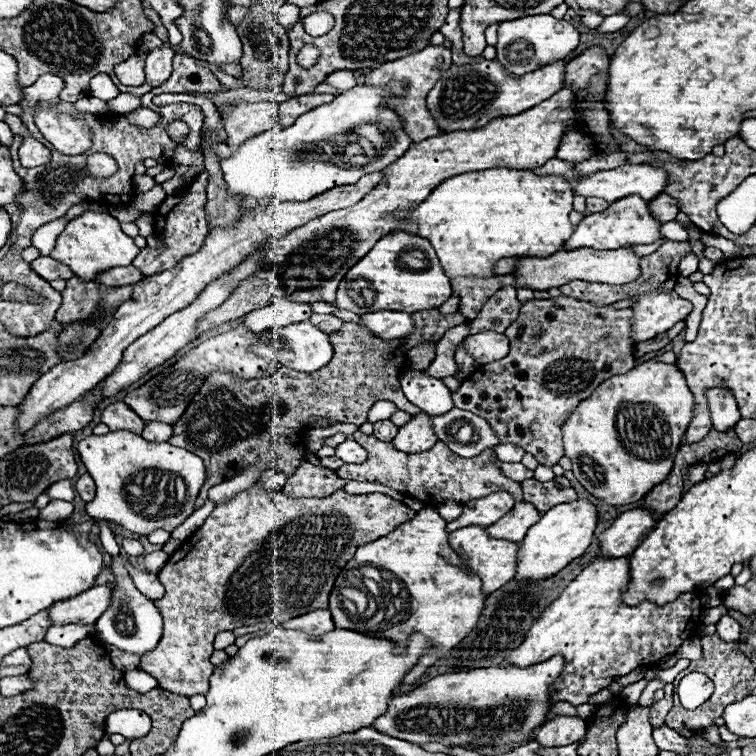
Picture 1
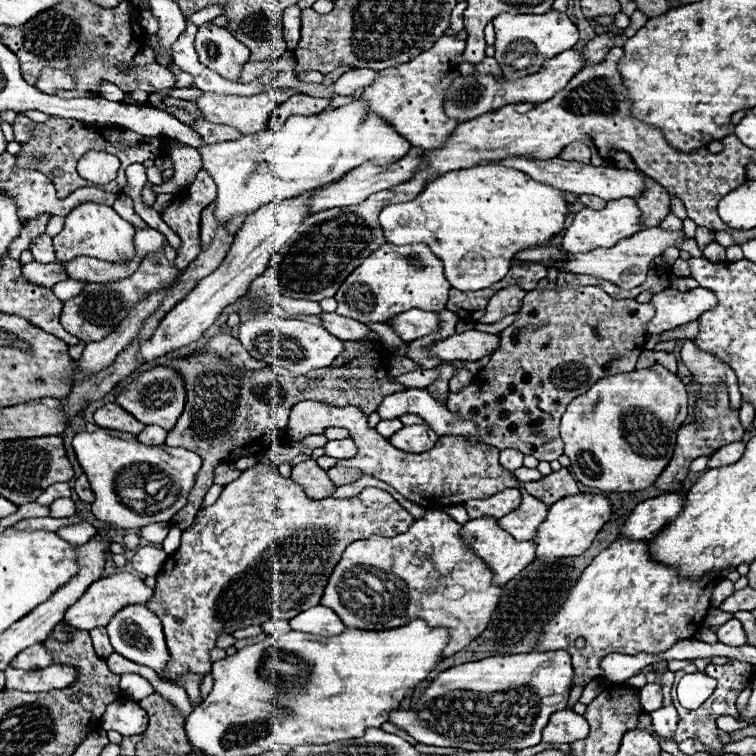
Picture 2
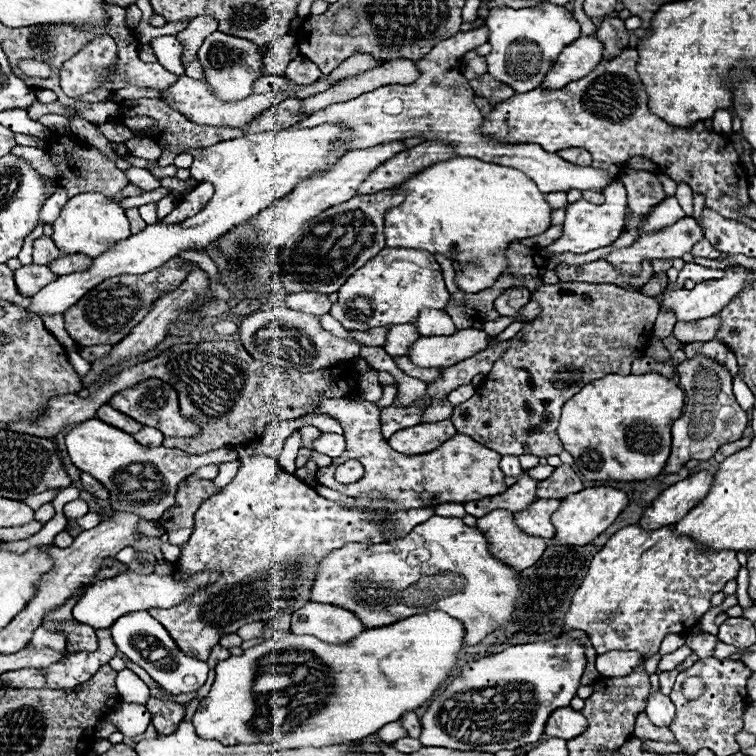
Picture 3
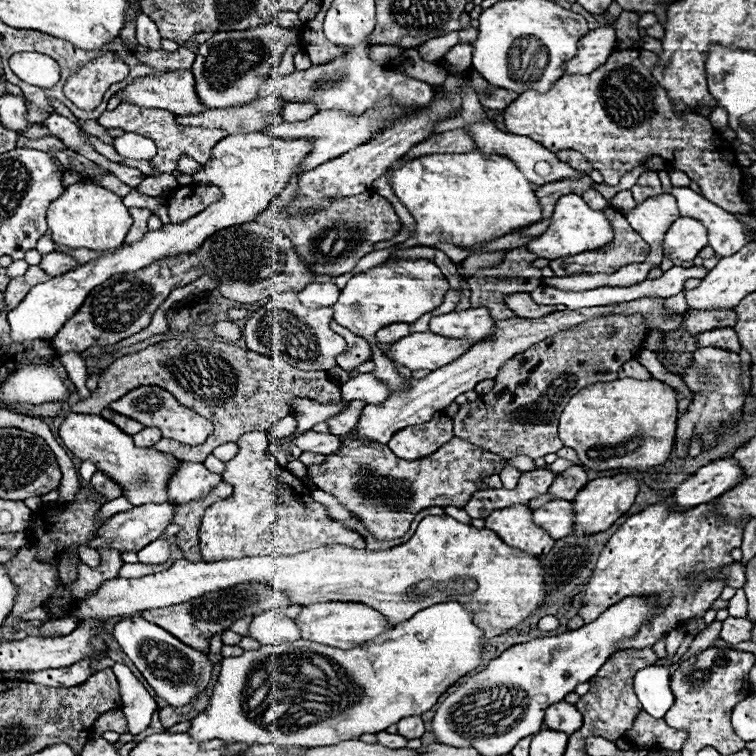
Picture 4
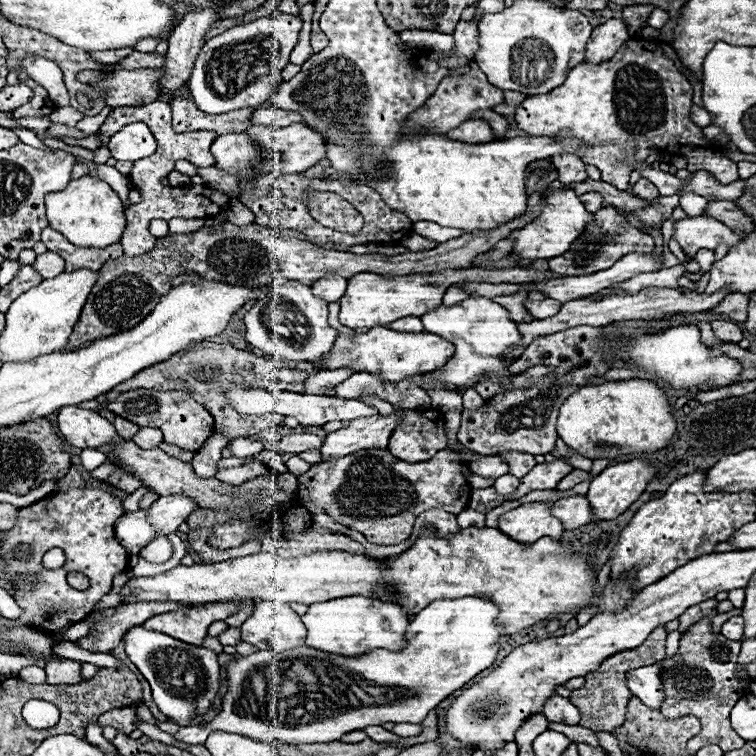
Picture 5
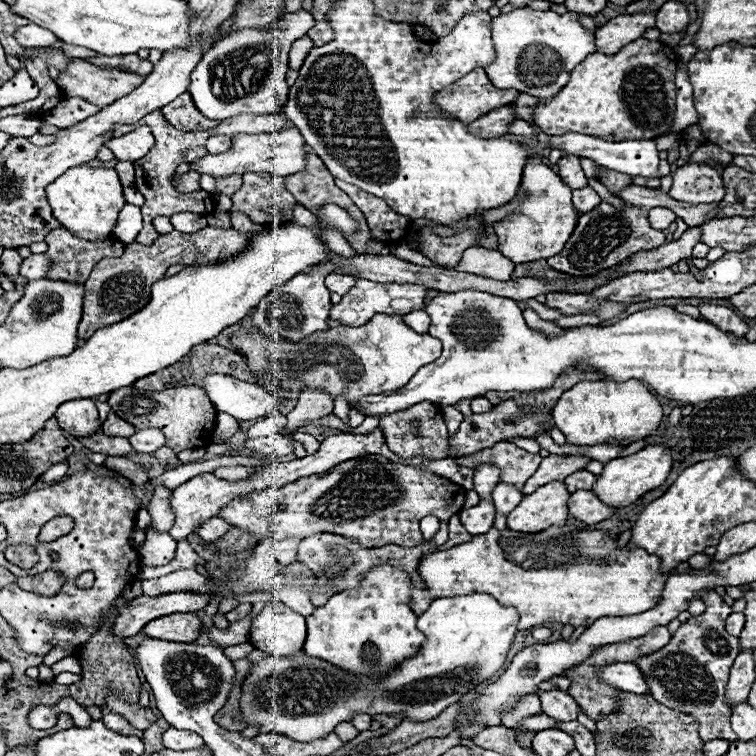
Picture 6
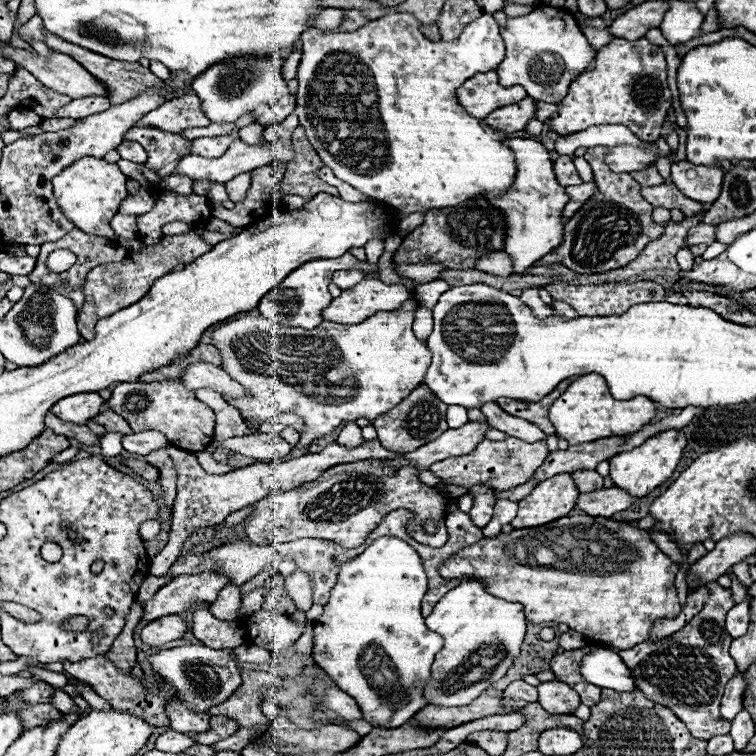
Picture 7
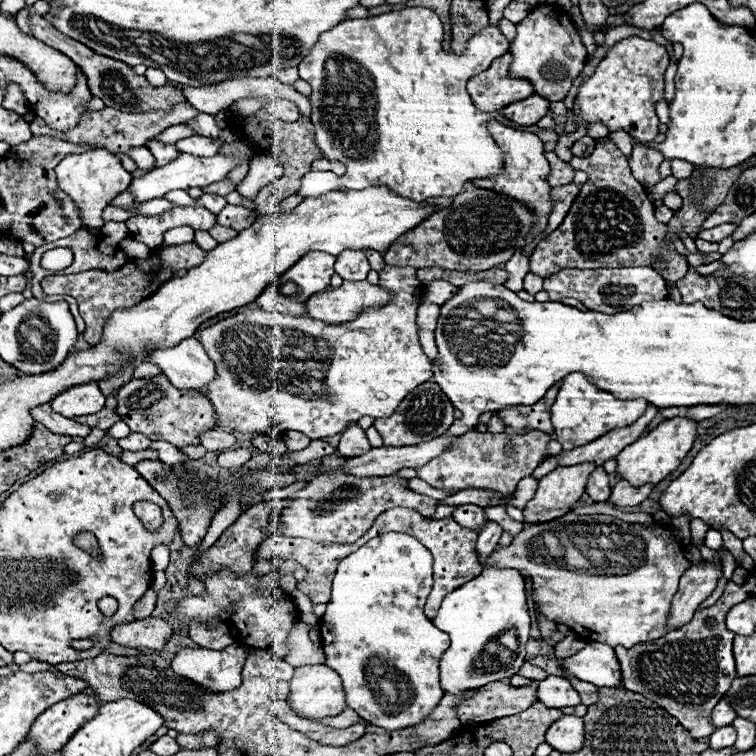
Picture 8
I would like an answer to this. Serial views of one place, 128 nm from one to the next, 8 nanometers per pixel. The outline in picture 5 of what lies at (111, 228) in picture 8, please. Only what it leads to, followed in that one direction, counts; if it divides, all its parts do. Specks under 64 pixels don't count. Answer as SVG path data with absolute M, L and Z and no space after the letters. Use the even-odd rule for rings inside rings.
M86 162L90 166L90 174L96 174L96 178L104 178L110 182L110 186L118 192L124 208L130 208L130 202L128 202L128 192L130 192L130 180L128 176L120 174L116 168L112 166L106 166L106 164L100 164L100 166L92 166L92 162Z

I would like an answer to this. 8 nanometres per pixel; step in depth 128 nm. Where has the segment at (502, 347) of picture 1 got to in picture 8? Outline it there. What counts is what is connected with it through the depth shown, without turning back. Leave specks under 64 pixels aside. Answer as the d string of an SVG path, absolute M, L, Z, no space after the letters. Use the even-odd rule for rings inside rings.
M384 266L378 286L390 292L390 302L380 308L362 310L352 322L326 324L306 316L272 314L256 308L222 318L200 330L198 342L216 366L216 378L206 386L206 396L216 412L216 428L244 434L296 430L312 440L320 440L344 432L348 424L358 422L362 416L388 418L416 386L434 376L432 362L418 342L416 308L420 304L420 288L414 288L414 280L418 278L412 268Z

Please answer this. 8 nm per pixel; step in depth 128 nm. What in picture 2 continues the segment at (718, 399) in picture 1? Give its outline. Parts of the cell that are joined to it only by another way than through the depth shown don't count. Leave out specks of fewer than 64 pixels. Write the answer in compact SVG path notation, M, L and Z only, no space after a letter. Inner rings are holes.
M686 340L682 346L682 360L694 374L694 378L704 386L704 390L710 390L716 382L724 382L728 386L730 394L730 406L734 410L740 408L740 392L738 392L738 380L734 370L720 358L714 358L710 352L700 352L700 348L692 342Z

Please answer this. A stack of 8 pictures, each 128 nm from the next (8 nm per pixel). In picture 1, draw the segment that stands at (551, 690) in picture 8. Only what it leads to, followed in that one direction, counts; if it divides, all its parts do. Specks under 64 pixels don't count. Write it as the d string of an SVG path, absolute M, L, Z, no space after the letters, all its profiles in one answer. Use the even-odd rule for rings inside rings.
M554 716L536 734L540 746L568 746L584 738L586 722L578 716Z

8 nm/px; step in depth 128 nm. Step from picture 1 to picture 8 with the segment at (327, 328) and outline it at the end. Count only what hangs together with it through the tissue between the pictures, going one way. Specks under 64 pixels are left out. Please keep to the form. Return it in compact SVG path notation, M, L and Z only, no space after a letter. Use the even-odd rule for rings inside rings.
M422 300L422 304L418 306L418 326L420 326L420 344L426 352L426 356L436 362L438 356L438 348L434 342L434 328L436 328L436 320L440 314L440 306L436 306L434 302Z

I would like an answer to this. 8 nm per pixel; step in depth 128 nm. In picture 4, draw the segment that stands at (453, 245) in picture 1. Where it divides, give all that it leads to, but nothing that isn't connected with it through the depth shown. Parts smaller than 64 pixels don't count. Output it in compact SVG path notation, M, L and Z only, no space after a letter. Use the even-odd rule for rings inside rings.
M480 150L466 154L426 154L404 160L398 168L388 168L386 178L392 192L416 218L416 236L428 238L418 240L418 246L432 246L436 242L472 246L540 220L540 204L530 182L502 154L484 154Z

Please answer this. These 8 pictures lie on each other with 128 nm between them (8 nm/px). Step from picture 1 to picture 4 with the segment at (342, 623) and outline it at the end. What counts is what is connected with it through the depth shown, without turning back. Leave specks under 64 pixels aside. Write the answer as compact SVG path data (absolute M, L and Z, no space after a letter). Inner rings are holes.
M426 516L406 544L384 552L336 544L296 556L254 556L220 562L188 562L182 558L162 572L104 582L96 594L76 604L72 616L80 620L112 618L140 610L166 608L200 598L208 592L250 582L266 584L300 606L316 602L362 602L380 610L392 624L412 618L416 612L424 610L424 606L456 598L476 610L476 624L484 630L484 638L494 638L522 624L544 604L548 594L544 566L538 556L506 546L500 536L488 528L478 530L454 518Z

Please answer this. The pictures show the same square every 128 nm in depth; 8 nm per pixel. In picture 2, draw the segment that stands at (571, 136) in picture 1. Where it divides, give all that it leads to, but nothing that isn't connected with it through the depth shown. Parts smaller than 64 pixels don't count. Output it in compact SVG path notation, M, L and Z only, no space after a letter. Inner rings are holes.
M574 142L570 146L566 146L558 158L564 158L564 160L570 160L570 162L584 162L584 164L590 164L590 148L580 144L580 142Z

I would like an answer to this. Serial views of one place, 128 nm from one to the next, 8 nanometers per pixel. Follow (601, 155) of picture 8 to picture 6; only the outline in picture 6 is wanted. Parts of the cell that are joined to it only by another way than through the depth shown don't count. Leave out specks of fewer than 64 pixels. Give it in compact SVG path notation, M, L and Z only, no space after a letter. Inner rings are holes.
M598 166L598 178L600 182L608 188L610 194L618 194L620 190L624 190L626 186L632 186L632 178L628 174L620 174L620 172L612 172L606 170L602 166ZM600 202L594 210L580 214L578 224L566 242L564 250L552 258L548 258L550 266L556 266L556 270L566 272L570 276L594 276L600 270L608 270L612 266L618 266L632 254L640 250L652 250L666 242L666 234L662 230L654 230L648 222L648 212L624 204L622 210L616 210L608 202Z

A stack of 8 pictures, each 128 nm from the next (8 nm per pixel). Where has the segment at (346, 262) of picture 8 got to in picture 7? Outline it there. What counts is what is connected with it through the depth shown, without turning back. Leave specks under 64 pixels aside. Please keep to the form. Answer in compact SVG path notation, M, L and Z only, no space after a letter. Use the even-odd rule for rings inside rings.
M354 268L354 270L336 270L332 282L336 286L340 286L342 290L346 290L348 286L356 286L356 282L362 282L364 278L366 278L366 274L358 268Z

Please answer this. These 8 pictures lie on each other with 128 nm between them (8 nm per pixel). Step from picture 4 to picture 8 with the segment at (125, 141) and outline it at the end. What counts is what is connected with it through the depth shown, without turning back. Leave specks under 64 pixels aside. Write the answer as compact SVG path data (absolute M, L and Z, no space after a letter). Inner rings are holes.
M140 146L140 148L136 148L136 150L128 150L126 152L136 164L138 164L138 168L142 168L142 170L150 170L152 166L154 166L154 156L152 156L152 152L148 150L148 148L144 148L144 146Z

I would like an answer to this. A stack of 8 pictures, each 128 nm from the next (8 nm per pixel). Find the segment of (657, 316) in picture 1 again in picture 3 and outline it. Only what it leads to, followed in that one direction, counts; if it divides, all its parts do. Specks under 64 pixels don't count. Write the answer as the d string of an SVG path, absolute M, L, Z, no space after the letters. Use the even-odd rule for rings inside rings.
M728 266L724 270L724 278L706 280L696 284L692 290L674 290L662 296L662 306L676 312L678 320L706 318L718 314L726 308L736 294L740 294L746 286L752 284L754 270L742 266Z

